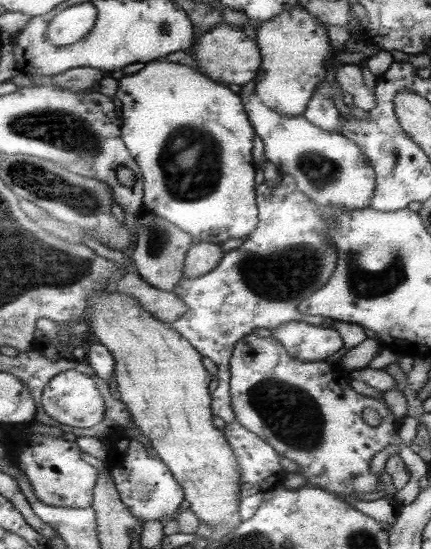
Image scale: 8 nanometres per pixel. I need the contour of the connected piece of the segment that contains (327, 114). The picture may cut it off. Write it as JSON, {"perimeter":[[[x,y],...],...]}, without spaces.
{"perimeter":[[[315,91],[315,96],[311,98],[307,112],[303,115],[322,130],[341,133],[343,127],[341,126],[341,114],[331,98],[320,91]]]}

